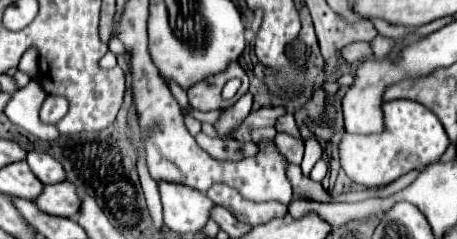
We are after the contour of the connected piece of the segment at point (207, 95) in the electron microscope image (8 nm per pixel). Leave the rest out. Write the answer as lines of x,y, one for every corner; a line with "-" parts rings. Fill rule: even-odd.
231,63
231,67
225,73
213,75
207,81
197,83
195,87
191,87
187,91
187,95
189,95
189,103
191,103
193,109
211,111
211,109
217,109
217,107
231,107
247,89
249,89
249,79
245,75
245,71
239,67
239,63
-
233,77
239,77
241,79
241,87
239,87
239,91
237,91
237,95
233,99
225,101
221,97
221,91
223,91
223,85
229,79
233,79

